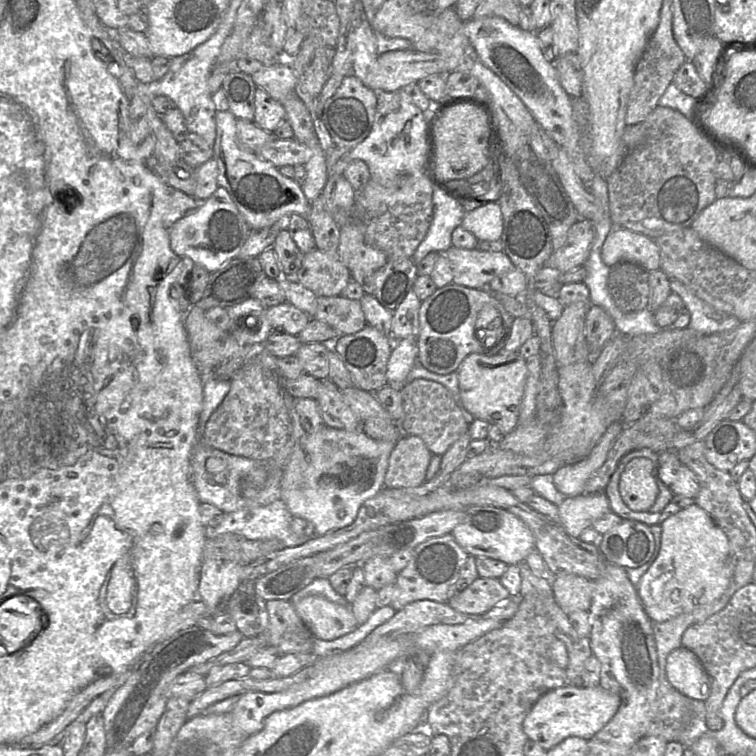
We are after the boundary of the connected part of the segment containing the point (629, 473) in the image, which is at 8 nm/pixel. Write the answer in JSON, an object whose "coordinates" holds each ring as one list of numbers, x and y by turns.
{"coordinates":[[645,457,631,459,621,473,619,492,629,509,648,512,658,497,654,463]]}

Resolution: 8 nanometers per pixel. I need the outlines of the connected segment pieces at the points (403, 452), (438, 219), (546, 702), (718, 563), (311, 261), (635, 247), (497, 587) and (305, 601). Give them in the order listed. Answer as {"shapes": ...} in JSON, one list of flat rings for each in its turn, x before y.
{"shapes":[[[403,436,391,453,384,480,385,487,407,489,421,486,426,482,432,455,419,436]],[[437,187,433,191,433,206,433,222,412,257,415,265,429,253,444,254,452,246,452,233,461,225,466,213,462,202]],[[567,684,546,692,534,703,523,721,523,730,529,740,549,751,568,737,588,741,615,715,619,706,618,694,599,685,579,687]],[[695,502,666,518,660,526,659,553,636,586,652,622,663,622,713,602,725,592,732,578,727,536]],[[317,248,303,254,301,268,294,277,288,278,309,289,316,296,340,296,343,289,353,280,351,272,340,260,338,253,325,253]],[[614,228,611,230,603,243,601,257,608,267,626,261,640,265,648,272,660,269,659,247,655,240,630,229]],[[478,577,470,586,448,600,456,611,468,615,482,615,505,601,508,590,496,578]],[[307,596,295,603,294,608,312,635,321,640,337,639,359,626,351,608,320,596]]]}

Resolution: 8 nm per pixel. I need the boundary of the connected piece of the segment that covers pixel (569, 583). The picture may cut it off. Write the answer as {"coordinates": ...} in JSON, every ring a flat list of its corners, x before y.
{"coordinates":[[558,574,552,577,552,587,557,604,568,616,575,611,588,611,591,605,594,581,574,574]]}

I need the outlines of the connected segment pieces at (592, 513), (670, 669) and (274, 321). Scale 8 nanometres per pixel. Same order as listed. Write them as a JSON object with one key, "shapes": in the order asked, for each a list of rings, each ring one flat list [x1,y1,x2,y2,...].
{"shapes":[[[604,492,566,498,558,509,560,525,574,538,578,538,584,529,611,511]],[[686,647,673,650,666,659,665,673,668,682,683,695,706,701,711,681,698,657]],[[282,303,266,309,266,318,275,330,297,336,312,317,290,303]]]}

